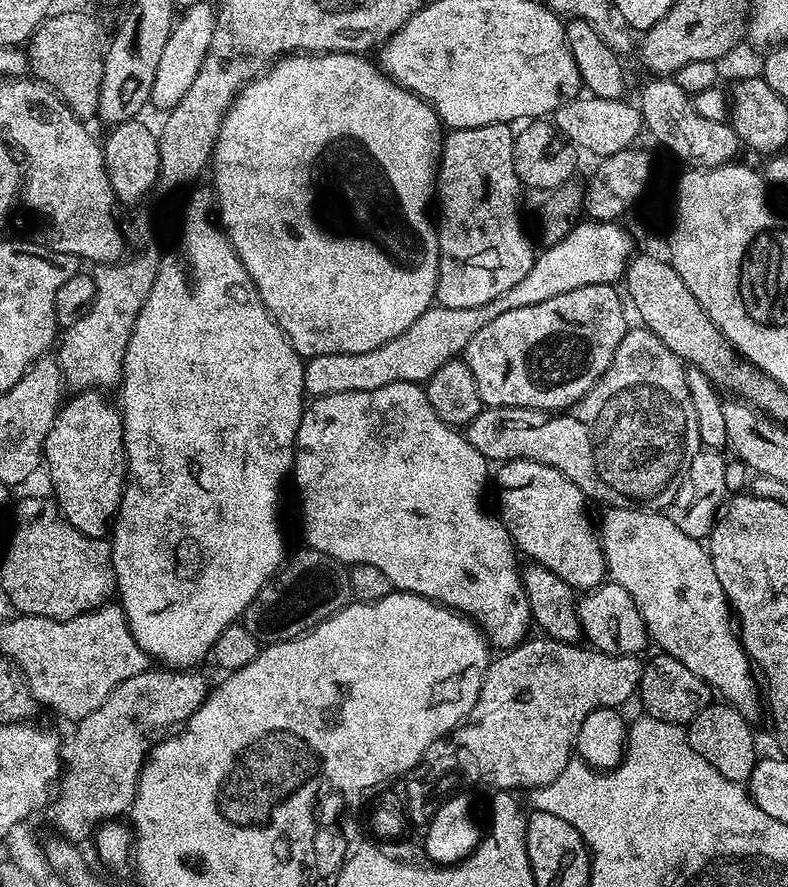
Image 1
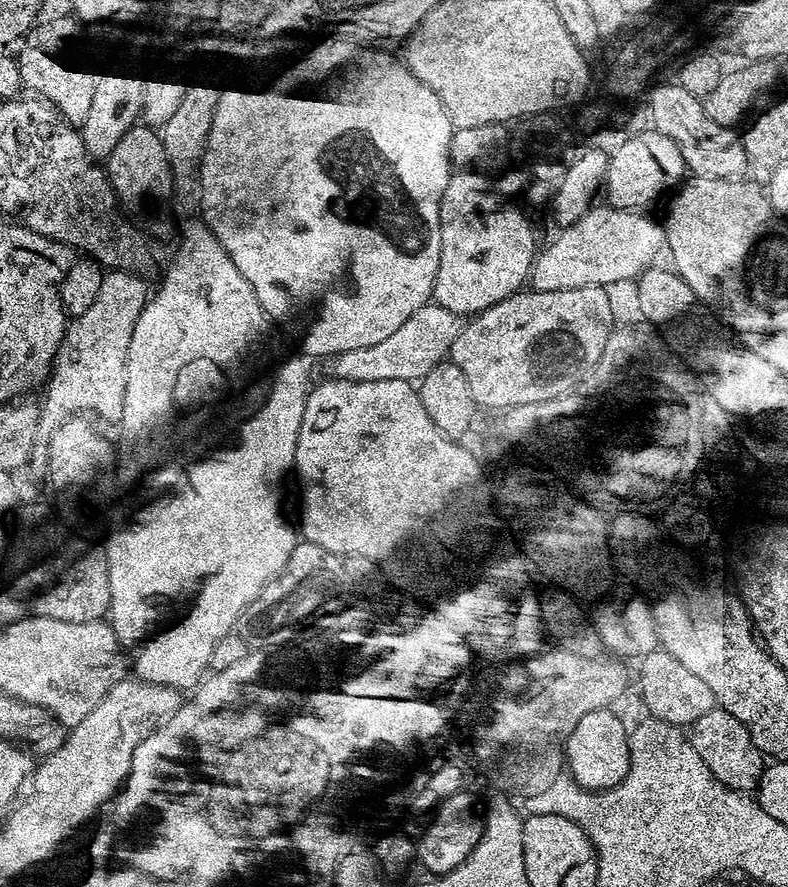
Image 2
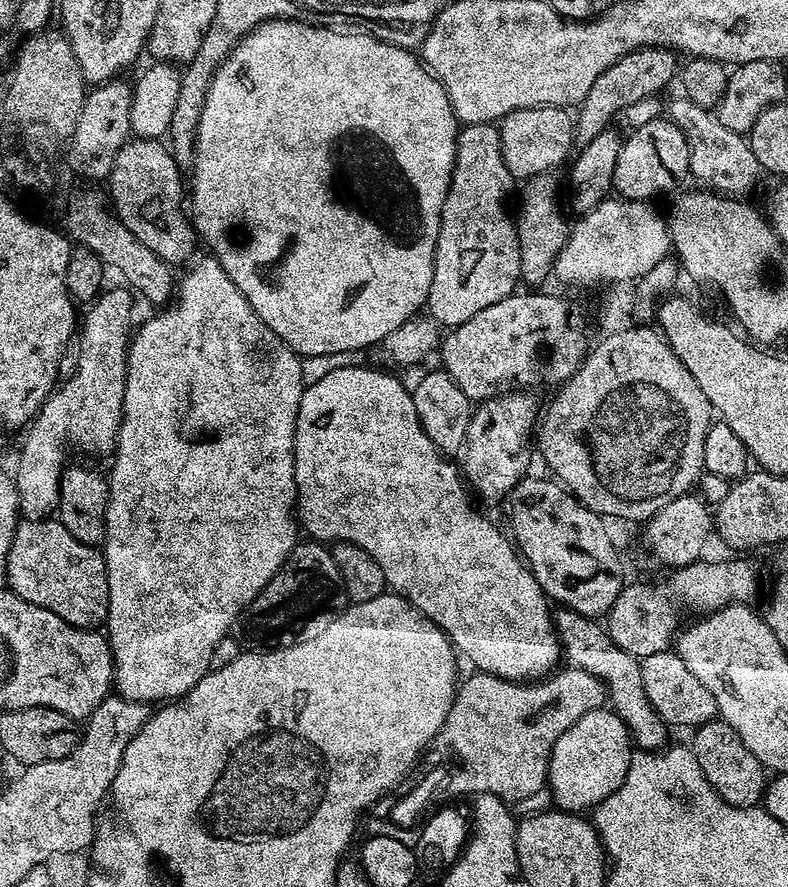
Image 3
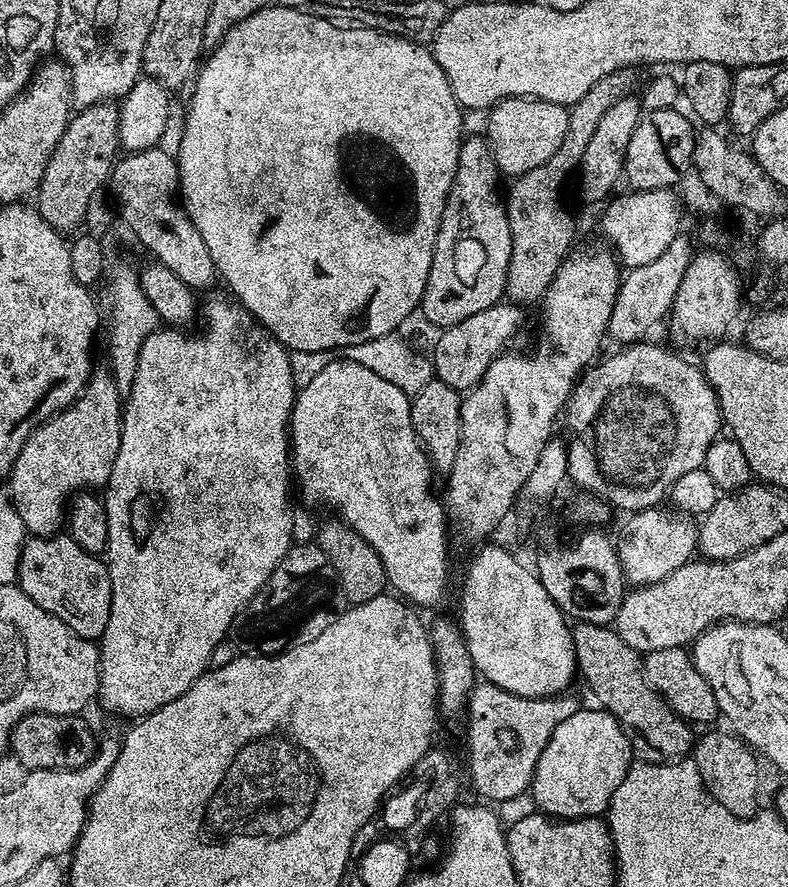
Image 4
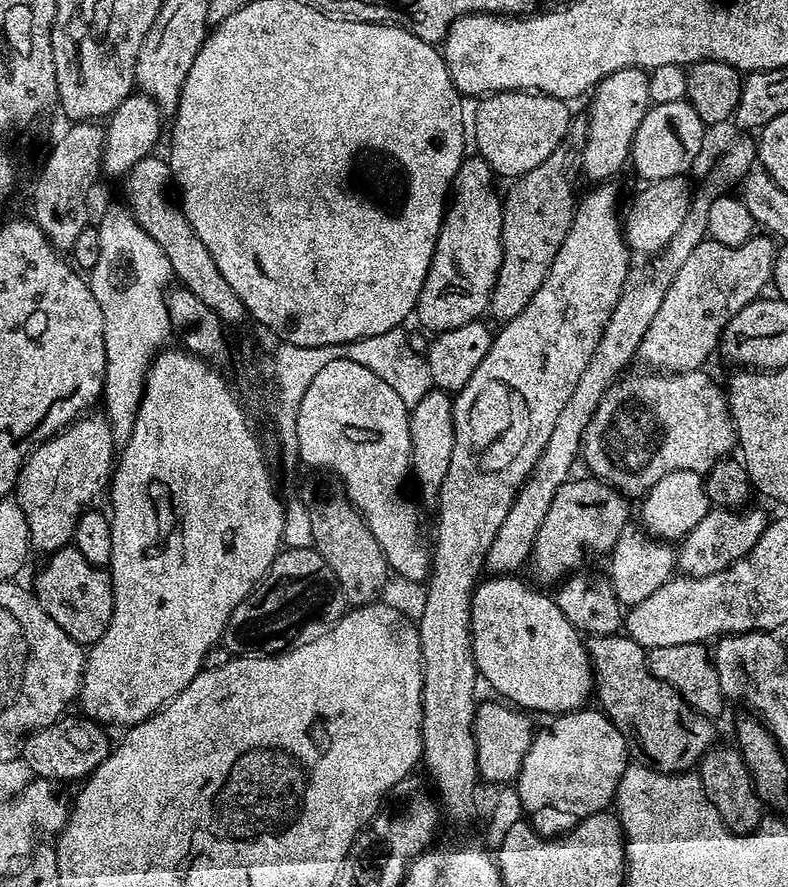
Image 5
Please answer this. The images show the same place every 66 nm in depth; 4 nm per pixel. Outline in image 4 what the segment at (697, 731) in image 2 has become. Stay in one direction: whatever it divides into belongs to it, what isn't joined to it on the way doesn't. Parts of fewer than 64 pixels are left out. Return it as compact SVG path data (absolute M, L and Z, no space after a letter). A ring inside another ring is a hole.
M708 730L704 737L695 741L694 747L690 753L692 759L698 766L698 774L702 778L702 782L706 786L706 790L715 798L722 806L726 806L726 810L730 810L730 814L735 816L754 816L760 804L760 764L757 753L753 752L739 736L731 731L712 732L716 730Z

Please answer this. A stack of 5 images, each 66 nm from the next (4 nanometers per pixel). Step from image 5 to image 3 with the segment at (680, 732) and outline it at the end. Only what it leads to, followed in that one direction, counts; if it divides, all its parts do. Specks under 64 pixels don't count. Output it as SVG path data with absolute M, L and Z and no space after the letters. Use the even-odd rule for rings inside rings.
M557 607L552 612L552 624L556 627L556 637L560 640L563 659L571 667L586 670L604 683L607 703L628 727L633 745L646 752L655 752L665 747L669 743L670 728L650 706L650 698L646 698L646 690L642 686L640 660L622 650L622 646L615 644L607 627L599 619L583 616L569 608Z

